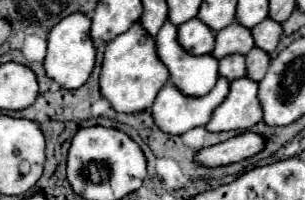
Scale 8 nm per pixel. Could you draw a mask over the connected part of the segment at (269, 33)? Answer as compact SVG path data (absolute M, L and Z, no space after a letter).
M265 18L255 28L251 28L251 36L255 38L255 46L257 48L267 50L267 54L273 54L275 48L277 48L277 42L283 36L283 30L281 30L279 22L275 22L271 18Z

